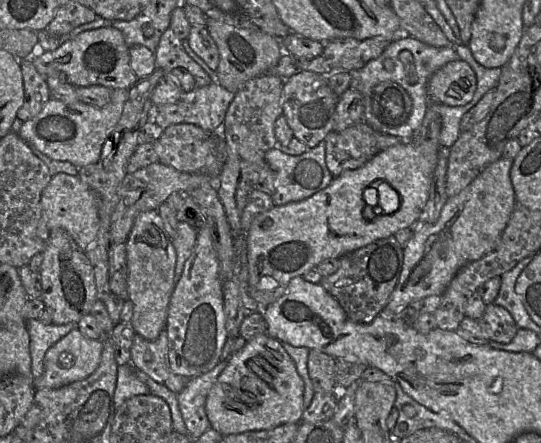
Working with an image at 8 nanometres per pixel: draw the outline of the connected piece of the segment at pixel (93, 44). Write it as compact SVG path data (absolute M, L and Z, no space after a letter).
M111 26L83 31L55 50L44 51L39 56L30 56L27 59L32 61L37 72L44 77L54 69L63 71L66 74L66 80L74 86L102 85L111 89L130 89L139 79L130 66L129 47L122 32Z

